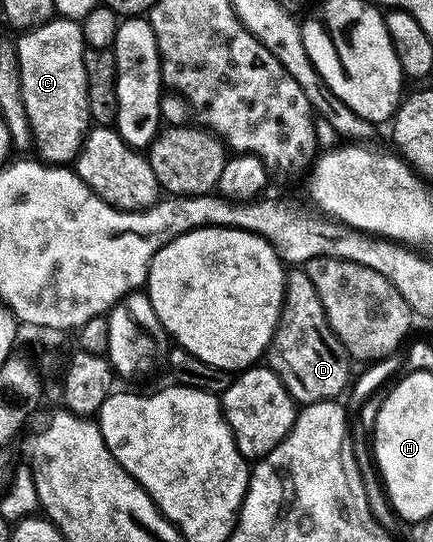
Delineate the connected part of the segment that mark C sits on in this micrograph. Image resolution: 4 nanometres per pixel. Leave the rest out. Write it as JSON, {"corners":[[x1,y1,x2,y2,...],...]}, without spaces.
{"corners":[[55,16,17,37,20,84,24,108,28,108,28,124,32,124,34,133,34,150,47,163,65,165,77,157,82,140,92,126,82,59,87,44,82,38,81,25,75,19]]}

